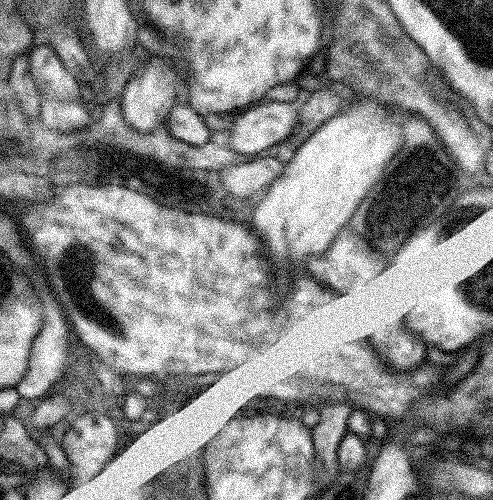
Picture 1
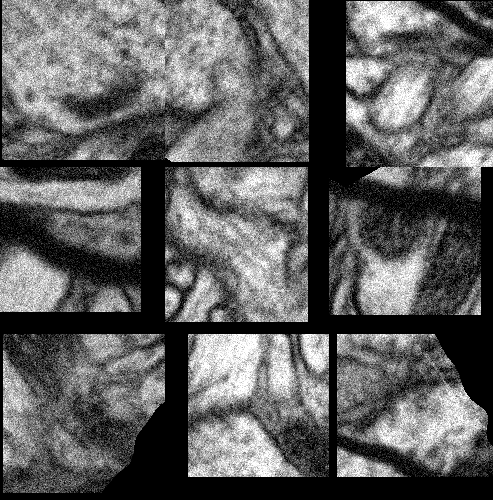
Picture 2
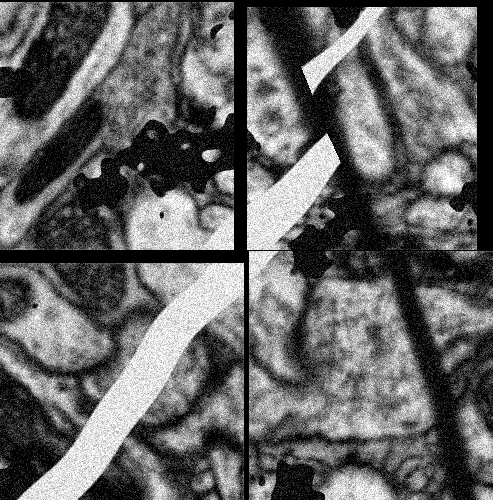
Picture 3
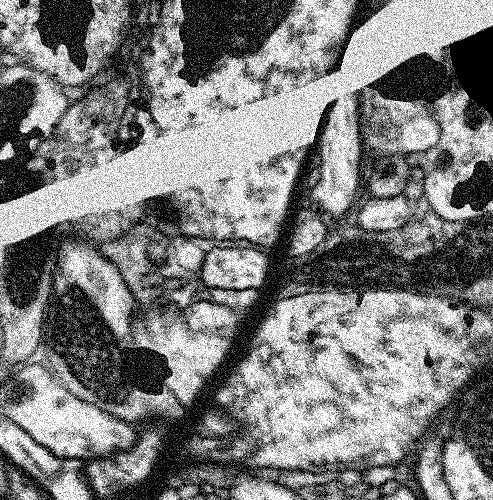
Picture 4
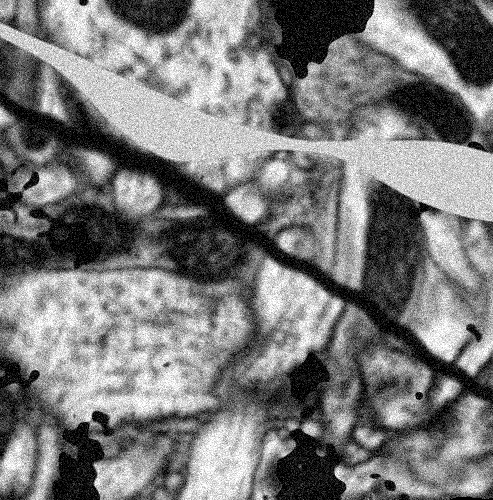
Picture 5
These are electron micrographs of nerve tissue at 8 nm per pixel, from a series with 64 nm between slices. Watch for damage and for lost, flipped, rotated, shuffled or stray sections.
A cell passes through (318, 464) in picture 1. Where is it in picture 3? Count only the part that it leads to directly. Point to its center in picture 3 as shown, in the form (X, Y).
(226, 462)

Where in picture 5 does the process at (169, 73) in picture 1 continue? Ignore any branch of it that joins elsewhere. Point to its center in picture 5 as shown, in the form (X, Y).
(135, 188)

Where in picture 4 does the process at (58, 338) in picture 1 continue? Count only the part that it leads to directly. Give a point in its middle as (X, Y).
(430, 476)

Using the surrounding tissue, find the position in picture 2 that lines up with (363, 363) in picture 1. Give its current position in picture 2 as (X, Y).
(228, 224)

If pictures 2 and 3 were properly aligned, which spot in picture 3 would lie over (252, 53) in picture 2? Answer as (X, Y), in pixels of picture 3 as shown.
(329, 472)

